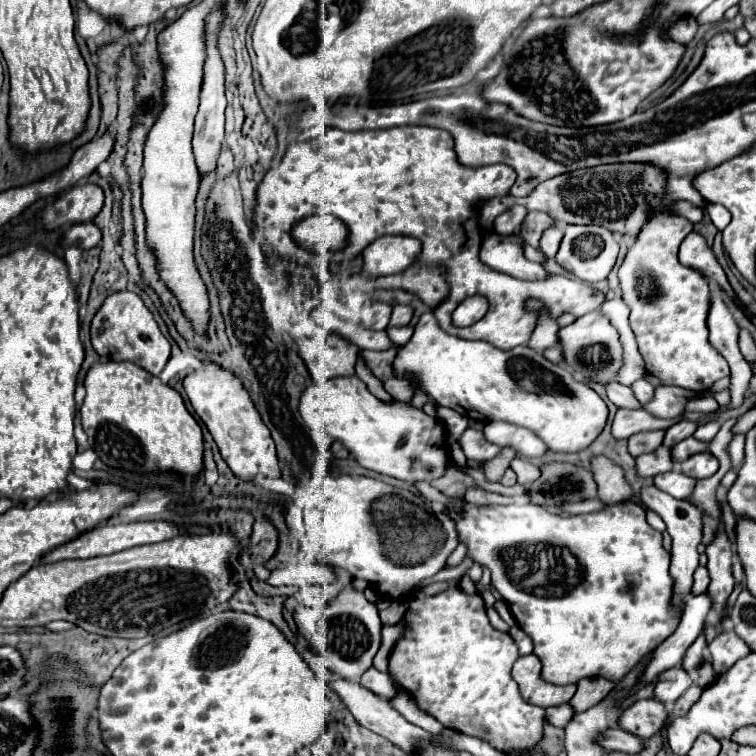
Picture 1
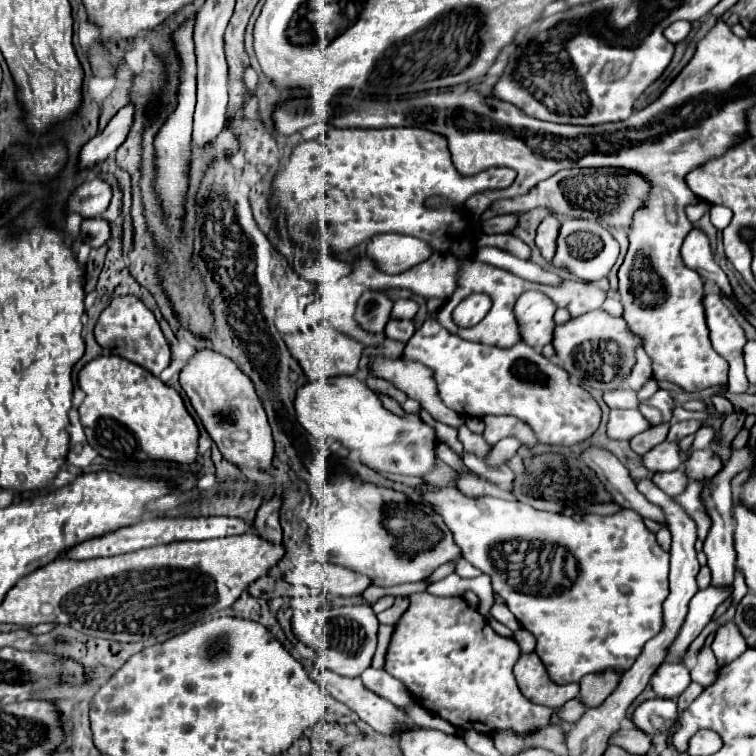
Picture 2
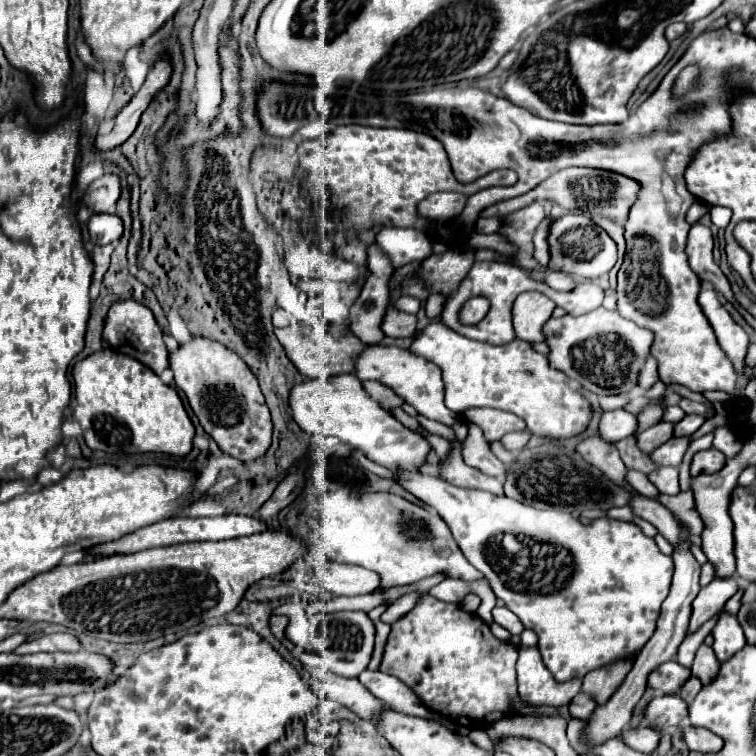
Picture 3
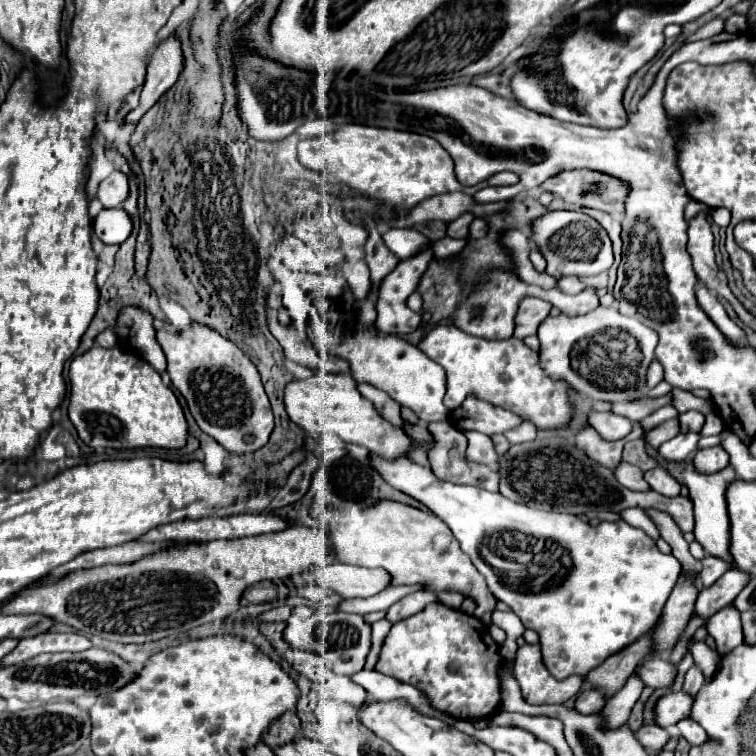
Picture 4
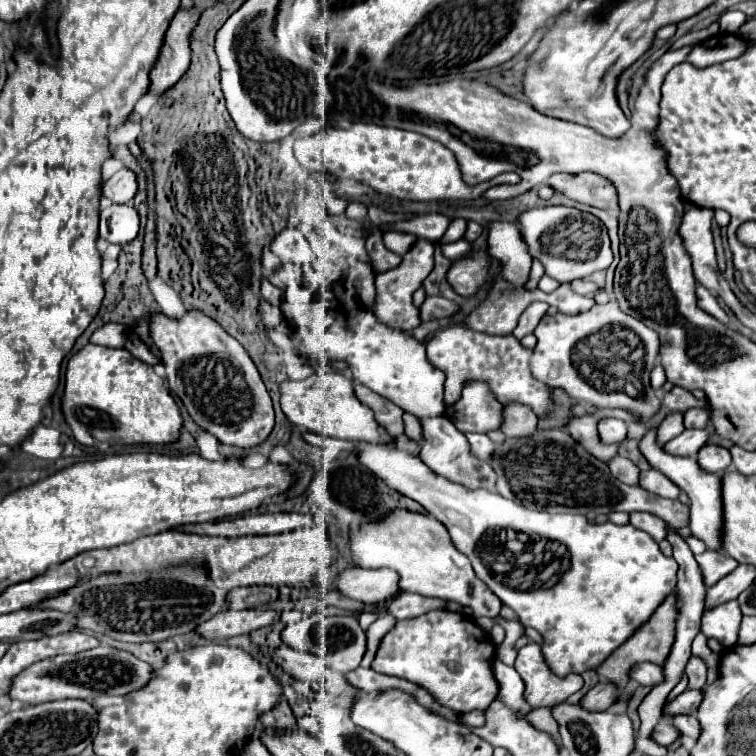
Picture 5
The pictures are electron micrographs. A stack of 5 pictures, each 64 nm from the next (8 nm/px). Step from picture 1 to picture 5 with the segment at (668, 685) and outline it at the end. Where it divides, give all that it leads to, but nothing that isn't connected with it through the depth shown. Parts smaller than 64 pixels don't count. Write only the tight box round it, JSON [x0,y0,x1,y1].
[630,662,664,686]

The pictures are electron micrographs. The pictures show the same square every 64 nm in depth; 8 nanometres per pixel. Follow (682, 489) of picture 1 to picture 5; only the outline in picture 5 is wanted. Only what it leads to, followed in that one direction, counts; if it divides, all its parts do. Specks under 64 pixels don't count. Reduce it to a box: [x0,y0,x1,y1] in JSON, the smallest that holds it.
[638,468,680,500]

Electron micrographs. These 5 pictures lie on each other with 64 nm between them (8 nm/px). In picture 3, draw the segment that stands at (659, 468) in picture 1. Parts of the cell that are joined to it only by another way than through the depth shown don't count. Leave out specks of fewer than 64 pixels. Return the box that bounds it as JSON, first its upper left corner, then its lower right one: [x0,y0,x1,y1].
[650,438,690,466]

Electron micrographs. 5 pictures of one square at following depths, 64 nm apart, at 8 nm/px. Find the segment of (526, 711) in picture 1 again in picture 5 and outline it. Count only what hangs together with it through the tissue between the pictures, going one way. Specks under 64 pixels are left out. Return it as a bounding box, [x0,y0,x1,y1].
[372,610,498,714]

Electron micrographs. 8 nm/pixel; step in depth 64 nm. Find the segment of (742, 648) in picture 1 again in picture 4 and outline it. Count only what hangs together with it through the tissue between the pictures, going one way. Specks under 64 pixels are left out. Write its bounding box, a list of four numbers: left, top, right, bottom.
[706,604,742,656]

